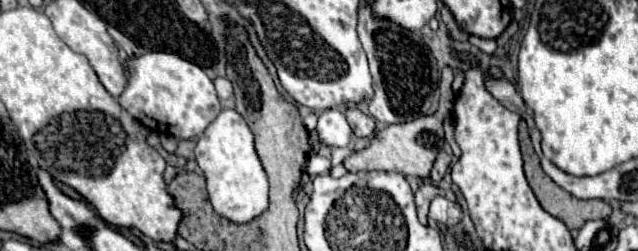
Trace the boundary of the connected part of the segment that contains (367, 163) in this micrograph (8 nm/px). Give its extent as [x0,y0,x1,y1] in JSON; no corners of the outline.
[344,67,454,179]

